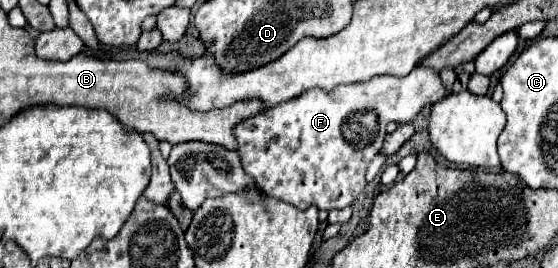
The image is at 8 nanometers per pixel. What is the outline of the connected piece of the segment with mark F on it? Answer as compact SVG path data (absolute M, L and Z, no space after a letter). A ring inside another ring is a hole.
M415 67L405 77L373 77L363 83L339 85L329 93L313 89L309 93L303 93L297 101L265 109L257 117L241 121L233 131L239 141L237 151L241 153L243 169L255 179L257 187L263 193L291 203L297 209L309 209L311 205L325 211L343 209L351 205L363 191L367 165L383 145L387 123L411 123L423 107L441 101L445 95L447 89L439 73L425 67Z

